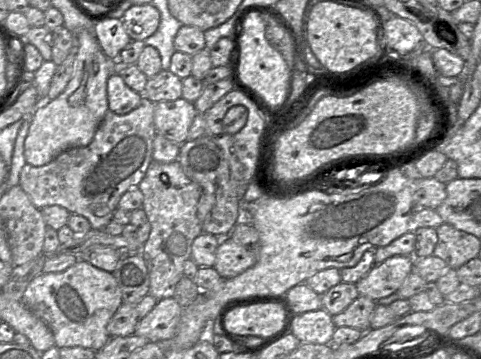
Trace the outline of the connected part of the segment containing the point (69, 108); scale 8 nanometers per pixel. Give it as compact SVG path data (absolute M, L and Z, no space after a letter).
M92 29L75 34L74 72L63 92L53 100L43 101L29 117L29 130L24 142L26 164L40 167L48 164L60 153L70 148L87 146L108 110L107 80L112 73L112 62L102 52Z

